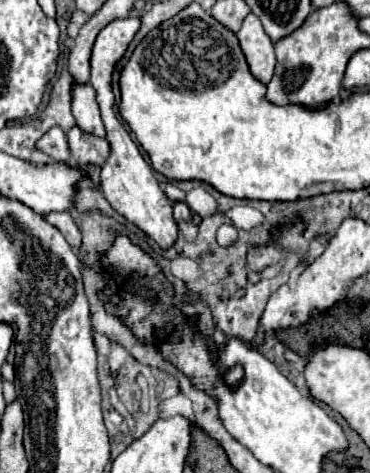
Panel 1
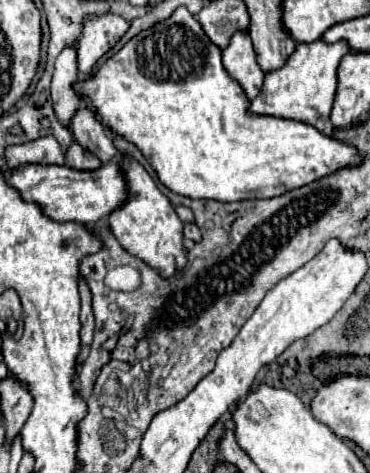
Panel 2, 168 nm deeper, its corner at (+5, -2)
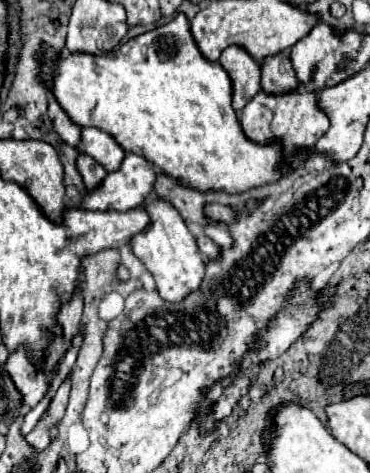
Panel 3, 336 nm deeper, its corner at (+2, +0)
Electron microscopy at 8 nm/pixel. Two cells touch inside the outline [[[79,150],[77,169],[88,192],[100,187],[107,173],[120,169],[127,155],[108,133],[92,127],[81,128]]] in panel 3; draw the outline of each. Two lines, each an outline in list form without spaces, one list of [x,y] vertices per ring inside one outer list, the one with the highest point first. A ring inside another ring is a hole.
[[[92,127],[81,128],[79,150],[81,154],[95,159],[107,173],[120,169],[124,156],[127,155],[108,133]]]
[[[86,154],[79,155],[77,169],[81,178],[83,178],[84,186],[88,192],[92,192],[100,187],[107,175],[104,167],[101,167],[100,164],[96,163],[95,159]]]

